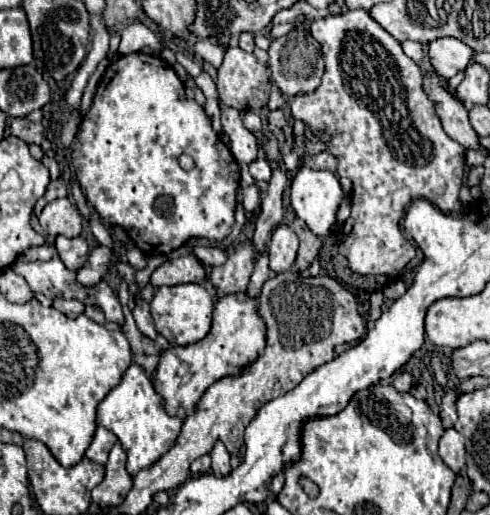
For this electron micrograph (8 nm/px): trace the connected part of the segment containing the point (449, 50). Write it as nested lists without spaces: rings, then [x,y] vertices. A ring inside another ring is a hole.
[[[438,38],[430,42],[430,62],[436,74],[442,78],[452,78],[456,72],[464,70],[472,60],[474,50],[460,42],[458,38]]]

